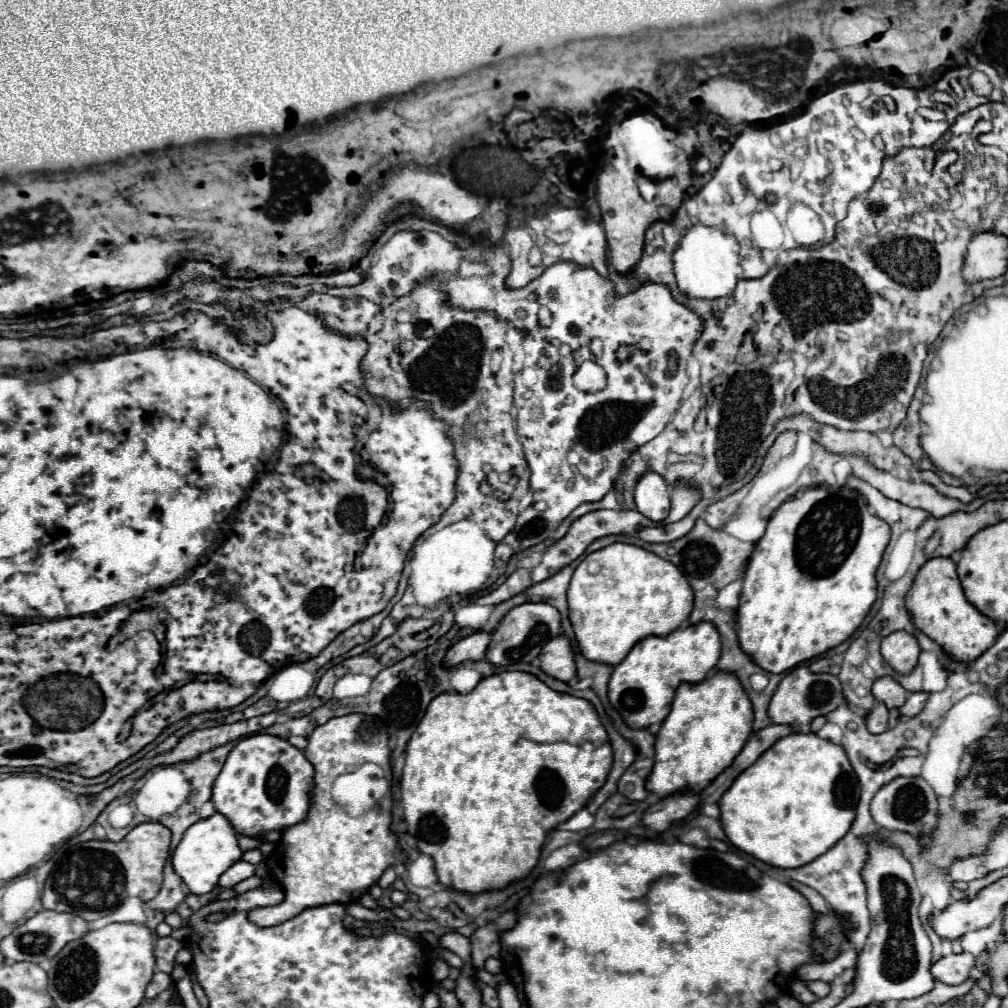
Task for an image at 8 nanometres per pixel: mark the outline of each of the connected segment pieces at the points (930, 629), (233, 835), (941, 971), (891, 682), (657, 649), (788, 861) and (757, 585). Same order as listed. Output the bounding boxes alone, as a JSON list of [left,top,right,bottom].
[[907,557,999,661],[171,813,243,895],[931,951,975,985],[873,675,907,709],[609,621,721,727],[719,733,859,867],[737,487,889,673]]

